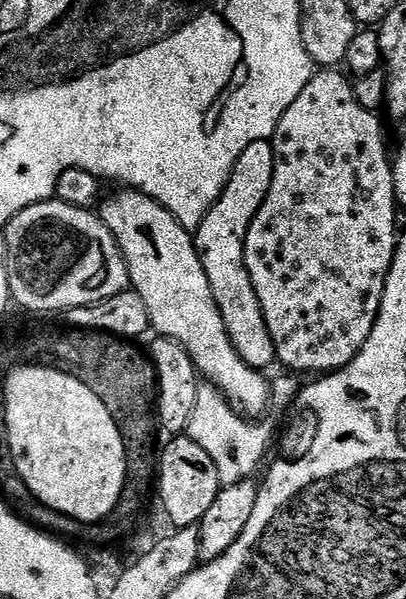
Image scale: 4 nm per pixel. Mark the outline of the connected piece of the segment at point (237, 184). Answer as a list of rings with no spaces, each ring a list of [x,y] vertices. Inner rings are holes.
[[[272,141],[249,145],[243,156],[235,160],[235,168],[219,200],[209,209],[203,224],[199,224],[195,231],[197,255],[203,264],[203,272],[207,272],[207,280],[211,284],[215,304],[223,316],[223,324],[231,336],[231,344],[248,366],[260,371],[264,371],[265,366],[274,365],[277,353],[267,320],[263,320],[263,308],[259,308],[259,296],[255,296],[255,284],[251,284],[251,276],[247,272],[245,237],[251,228],[251,220],[255,220],[269,194],[274,172]]]

